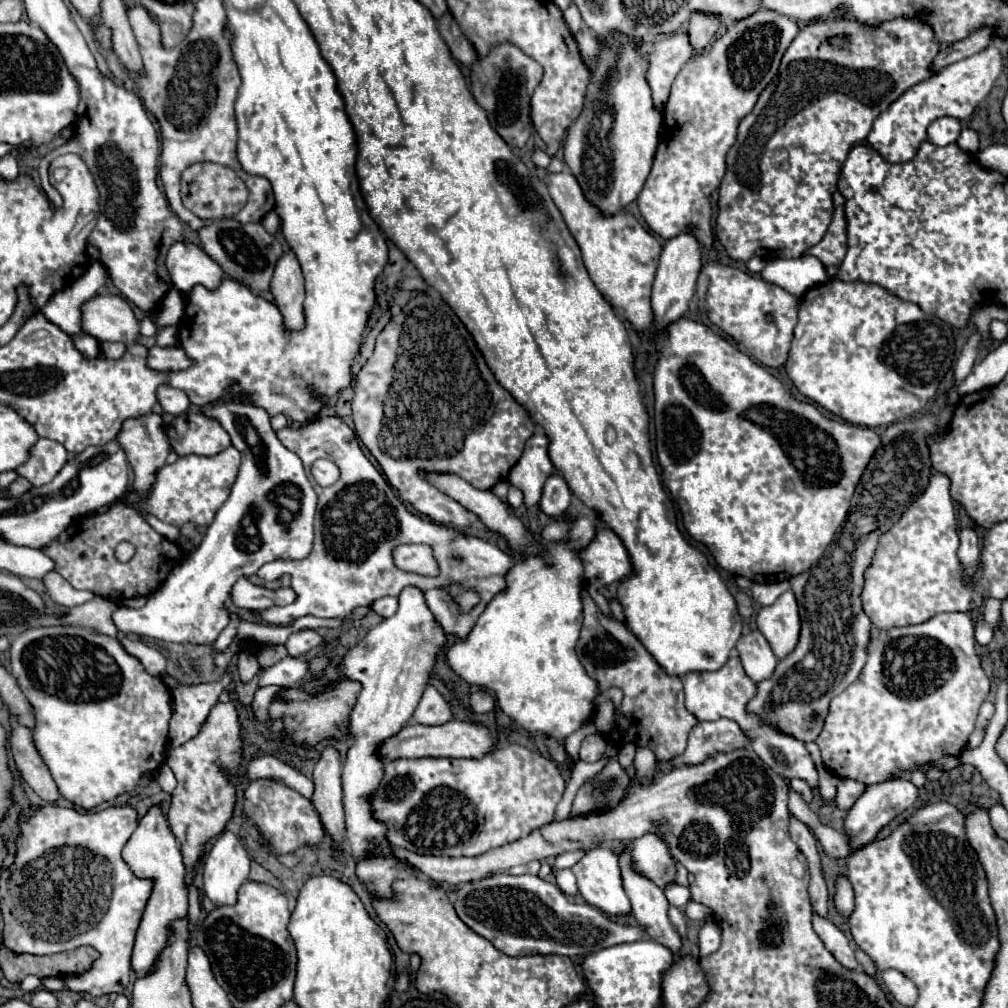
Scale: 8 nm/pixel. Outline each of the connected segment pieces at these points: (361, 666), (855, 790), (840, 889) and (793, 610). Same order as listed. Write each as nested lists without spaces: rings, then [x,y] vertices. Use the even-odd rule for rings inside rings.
[[[408,586],[400,592],[398,596],[400,600],[400,608],[392,618],[382,620],[376,628],[372,628],[364,640],[360,640],[360,644],[356,648],[350,648],[348,654],[342,658],[340,668],[346,672],[346,676],[350,676],[352,680],[360,682],[360,694],[356,698],[356,704],[350,712],[350,724],[348,724],[348,734],[352,738],[352,744],[348,748],[346,754],[346,764],[342,768],[342,786],[344,786],[344,810],[345,810],[345,832],[344,832],[344,849],[349,849],[351,856],[356,860],[356,876],[358,880],[366,886],[366,890],[370,892],[370,896],[376,898],[392,898],[392,882],[398,878],[400,874],[400,860],[396,860],[396,856],[392,854],[392,846],[386,838],[388,828],[382,820],[376,820],[372,816],[372,796],[376,794],[376,788],[380,786],[380,780],[384,778],[384,758],[378,754],[380,746],[396,736],[412,718],[416,704],[420,702],[422,692],[426,690],[430,676],[436,668],[436,658],[440,654],[440,650],[446,648],[448,636],[442,630],[442,626],[438,624],[438,620],[434,618],[432,610],[426,606],[426,598],[424,592],[416,586]],[[370,842],[376,842],[376,850],[370,848]]]
[[[842,778],[840,784],[838,784],[838,794],[836,794],[838,808],[842,808],[842,810],[852,808],[852,804],[860,798],[860,794],[864,792],[864,788],[866,788],[866,784],[860,784],[856,780]]]
[[[838,876],[838,878],[836,878],[834,908],[836,908],[836,912],[840,912],[840,916],[844,916],[844,918],[850,918],[850,914],[854,912],[854,892],[852,892],[852,884],[848,882],[846,876]]]
[[[786,590],[774,604],[764,606],[756,616],[756,624],[770,642],[774,654],[778,658],[788,656],[800,634],[800,616],[794,592]]]

